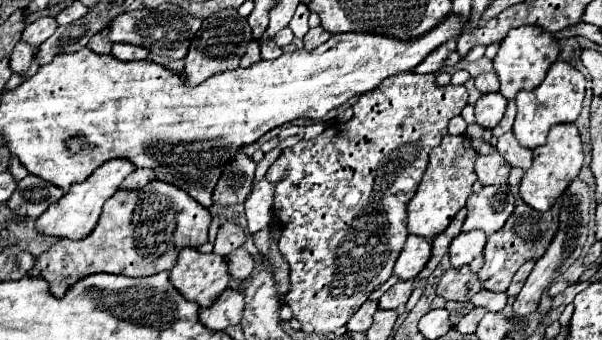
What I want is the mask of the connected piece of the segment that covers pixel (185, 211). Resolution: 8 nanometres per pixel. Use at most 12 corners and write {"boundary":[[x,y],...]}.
{"boundary":[[163,181],[117,191],[85,241],[35,269],[55,297],[95,273],[147,277],[207,243],[211,213]]}

